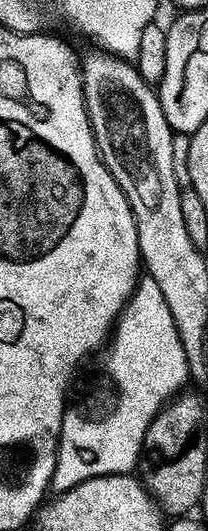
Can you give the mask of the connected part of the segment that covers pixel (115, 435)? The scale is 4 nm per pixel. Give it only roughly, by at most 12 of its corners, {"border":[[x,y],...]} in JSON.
{"border":[[144,275],[68,403],[51,488],[131,474],[188,383]]}

